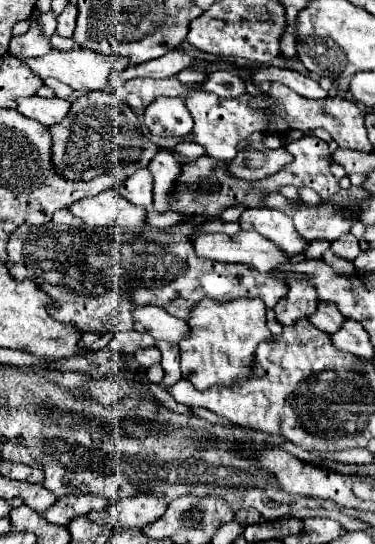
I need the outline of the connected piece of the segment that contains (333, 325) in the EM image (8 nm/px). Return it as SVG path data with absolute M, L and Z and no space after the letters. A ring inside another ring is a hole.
M319 301L317 305L317 311L307 317L309 323L313 323L319 331L325 331L325 333L333 333L341 327L341 323L345 321L345 317L339 313L337 305L335 303L329 303L329 301Z

